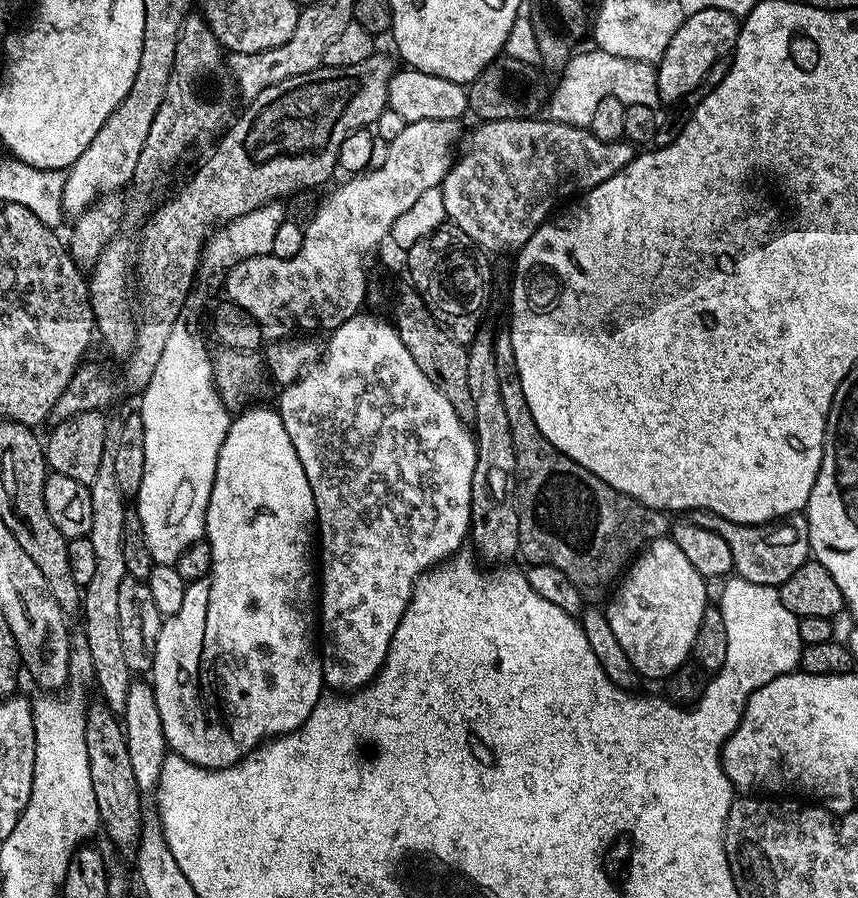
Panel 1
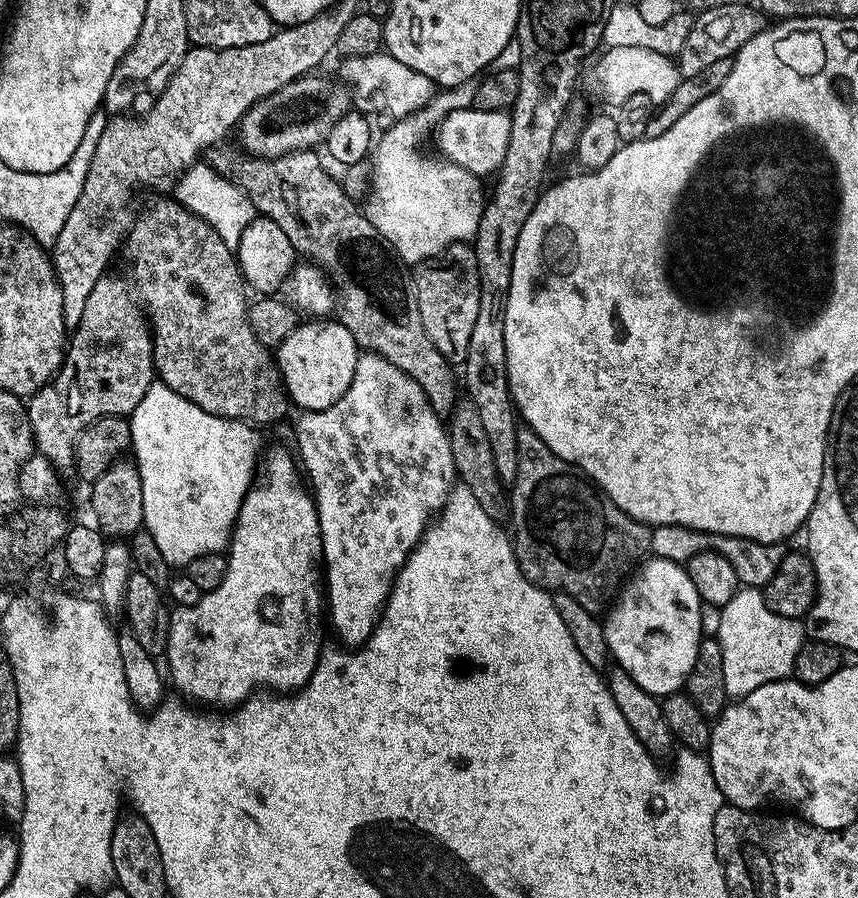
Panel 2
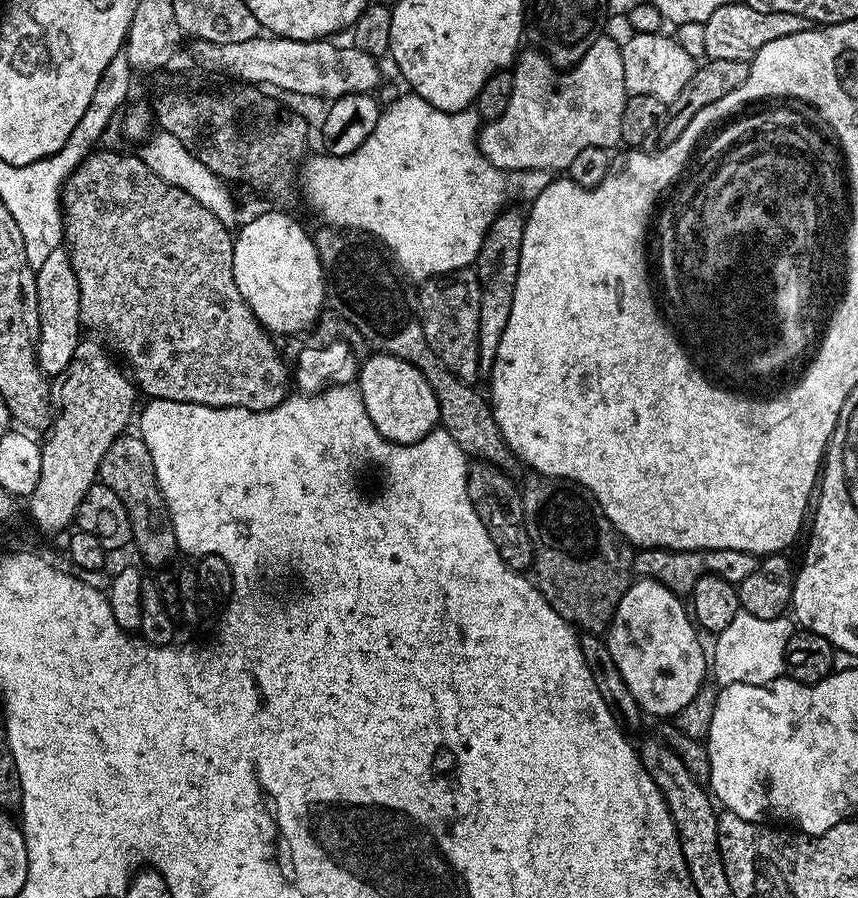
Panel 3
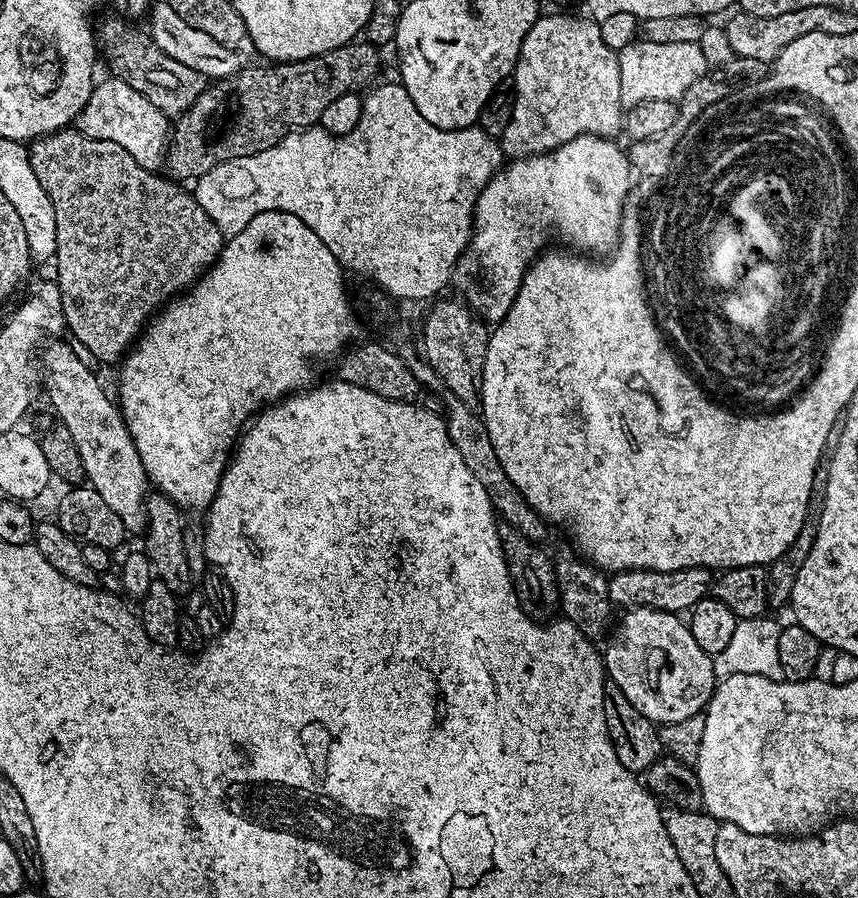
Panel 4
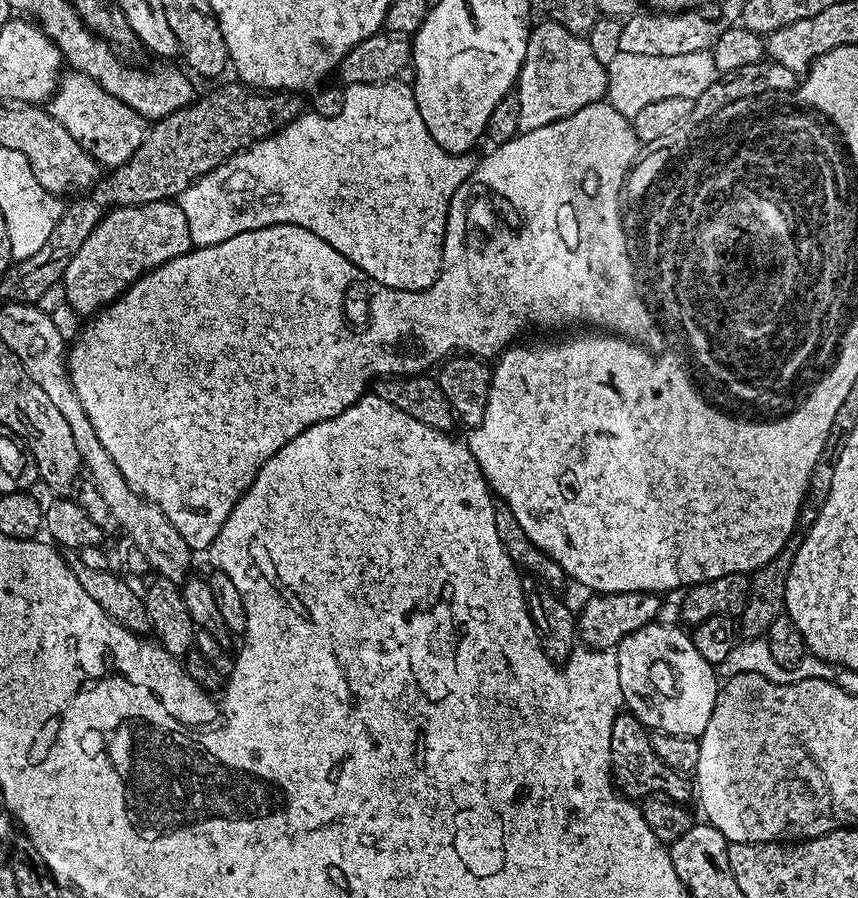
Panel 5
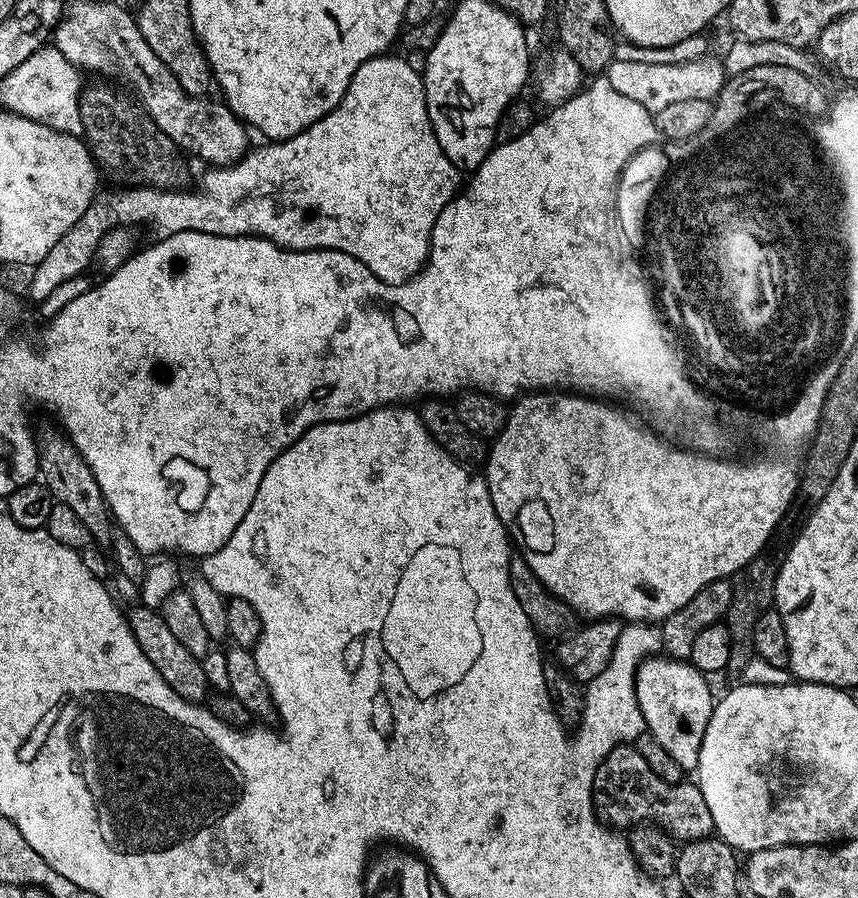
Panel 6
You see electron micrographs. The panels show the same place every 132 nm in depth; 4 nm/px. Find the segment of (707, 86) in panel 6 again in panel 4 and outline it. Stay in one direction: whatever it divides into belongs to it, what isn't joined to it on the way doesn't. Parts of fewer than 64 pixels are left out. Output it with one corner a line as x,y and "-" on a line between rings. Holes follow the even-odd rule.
637,38
618,53
618,82
622,86
621,109
638,106
638,102
654,102
660,99
680,101
682,94
698,82
710,70
699,43
650,42

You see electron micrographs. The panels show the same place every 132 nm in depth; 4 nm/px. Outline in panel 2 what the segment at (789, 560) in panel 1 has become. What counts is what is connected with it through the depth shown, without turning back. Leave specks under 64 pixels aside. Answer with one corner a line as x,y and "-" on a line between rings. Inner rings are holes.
657,524
650,534
650,553
655,558
666,558
675,564
687,565
694,554
703,552
717,552
734,566
734,574
738,574
741,585
745,588
763,589
764,585
774,578
778,570
778,562
782,562
786,551
783,543
767,544
766,542
754,542
750,538
738,538
727,536
717,532
703,532
694,530
690,526
674,526
673,524

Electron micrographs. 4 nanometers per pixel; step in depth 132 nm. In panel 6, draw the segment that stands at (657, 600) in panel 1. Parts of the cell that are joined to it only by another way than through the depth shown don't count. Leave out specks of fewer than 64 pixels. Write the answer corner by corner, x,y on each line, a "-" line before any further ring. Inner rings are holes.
653,654
640,663
636,672
636,697
644,715
644,727
647,735
653,736
672,755
674,762
682,766
685,774
695,773
698,766
698,754
702,750
702,738
710,722
714,695
708,685
709,677
699,672
688,660
673,660
667,654

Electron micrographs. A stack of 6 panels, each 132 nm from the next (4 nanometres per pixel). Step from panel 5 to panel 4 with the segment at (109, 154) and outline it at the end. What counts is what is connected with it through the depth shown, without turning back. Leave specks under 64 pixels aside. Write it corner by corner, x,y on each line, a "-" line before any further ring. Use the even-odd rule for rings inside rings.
110,76
93,87
86,106
76,119
77,129
87,137
99,141
116,142
129,151
143,169
157,171
163,165
164,153
170,136
170,120
138,91
131,89
121,79

